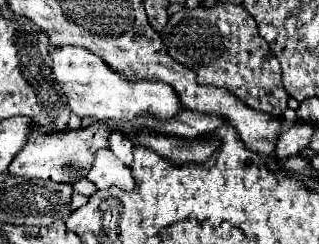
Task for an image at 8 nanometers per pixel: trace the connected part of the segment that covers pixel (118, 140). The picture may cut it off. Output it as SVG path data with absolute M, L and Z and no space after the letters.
M121 132L119 134L109 134L109 150L125 164L125 166L129 166L131 164L131 160L133 160L133 154L131 154L131 140L127 138L127 136L123 136Z

